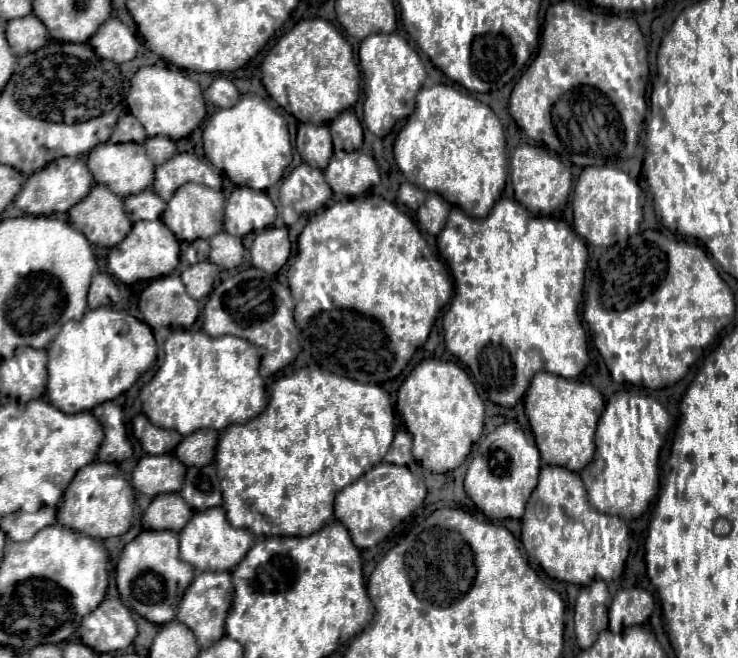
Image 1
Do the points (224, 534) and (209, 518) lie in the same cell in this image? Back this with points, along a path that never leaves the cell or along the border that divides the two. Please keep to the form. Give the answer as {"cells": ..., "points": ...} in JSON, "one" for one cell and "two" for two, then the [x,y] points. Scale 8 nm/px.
{"cells":"one","points":[[219,527]]}

